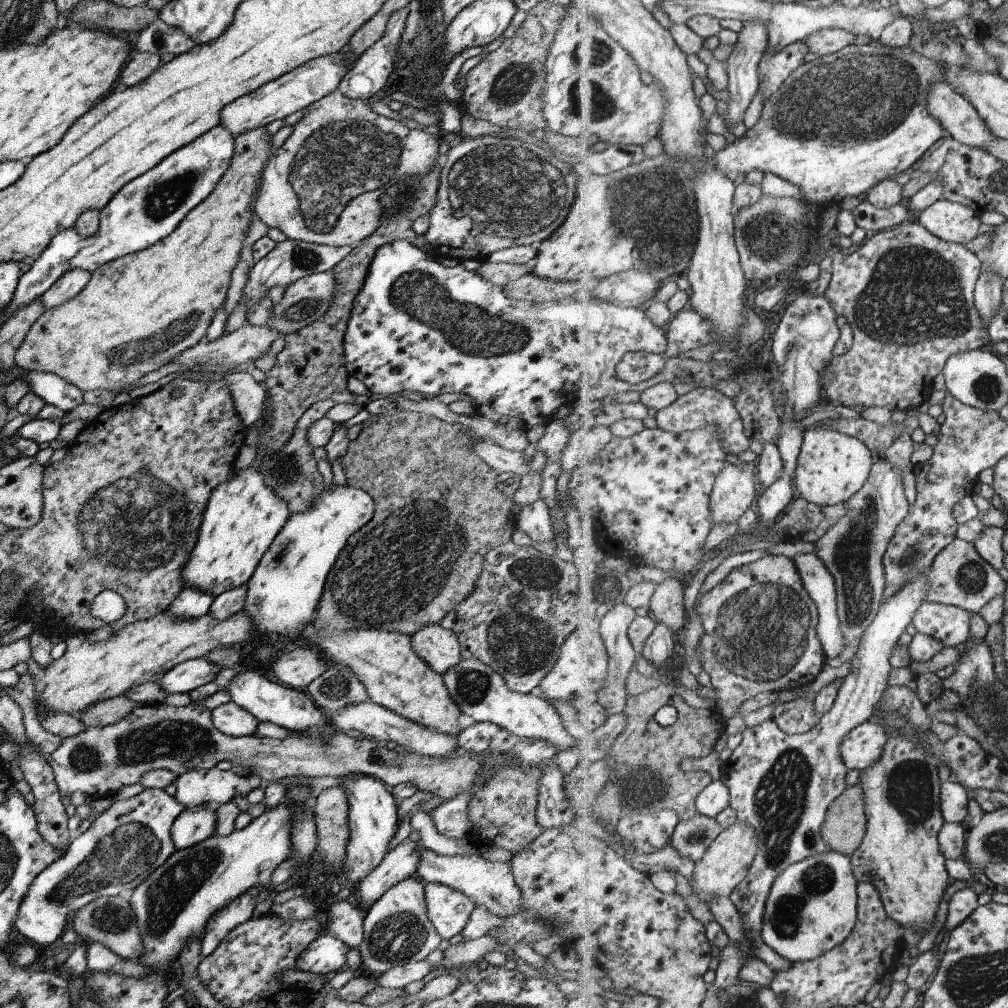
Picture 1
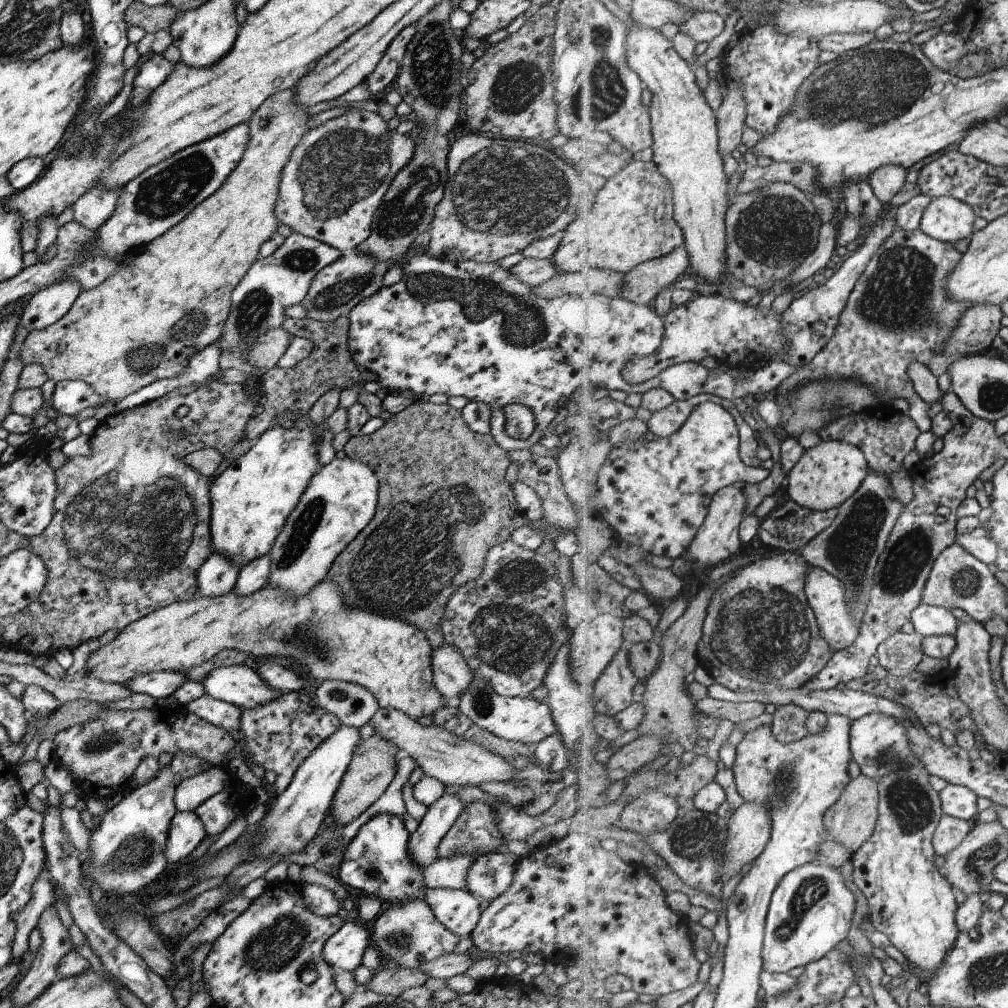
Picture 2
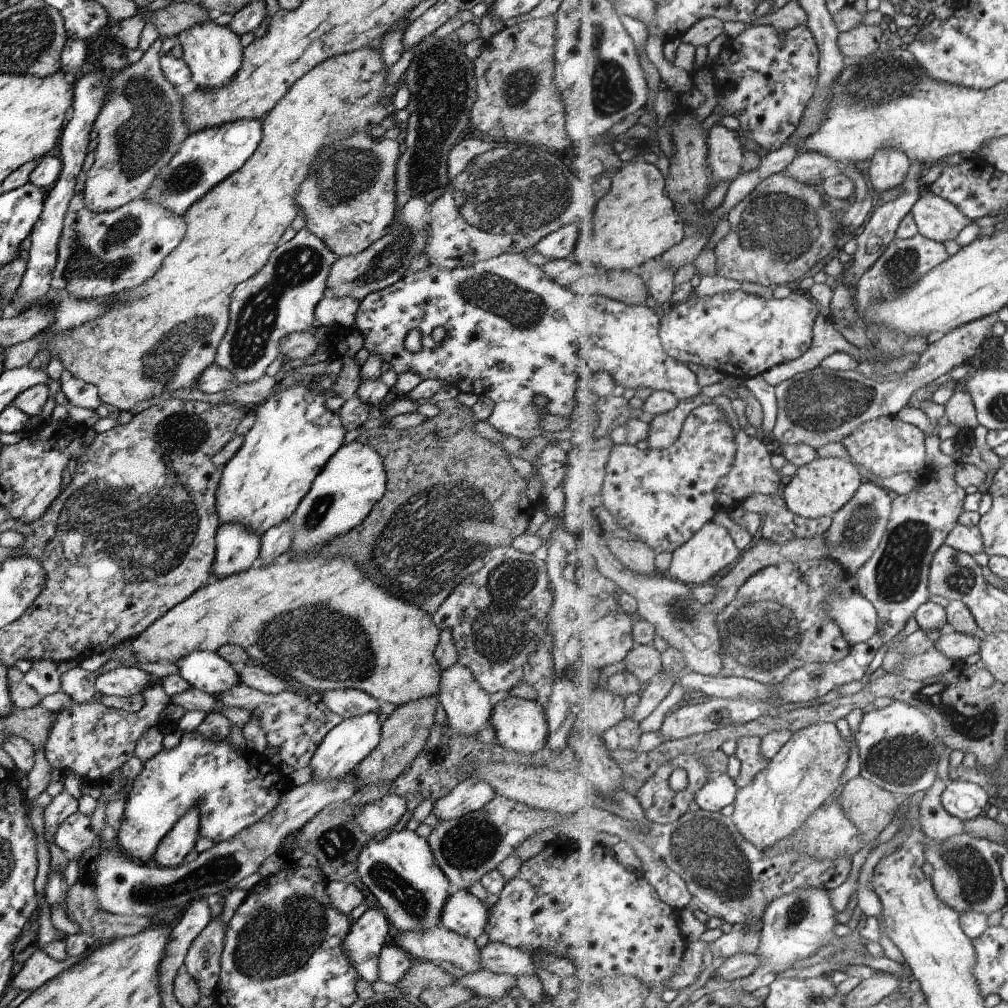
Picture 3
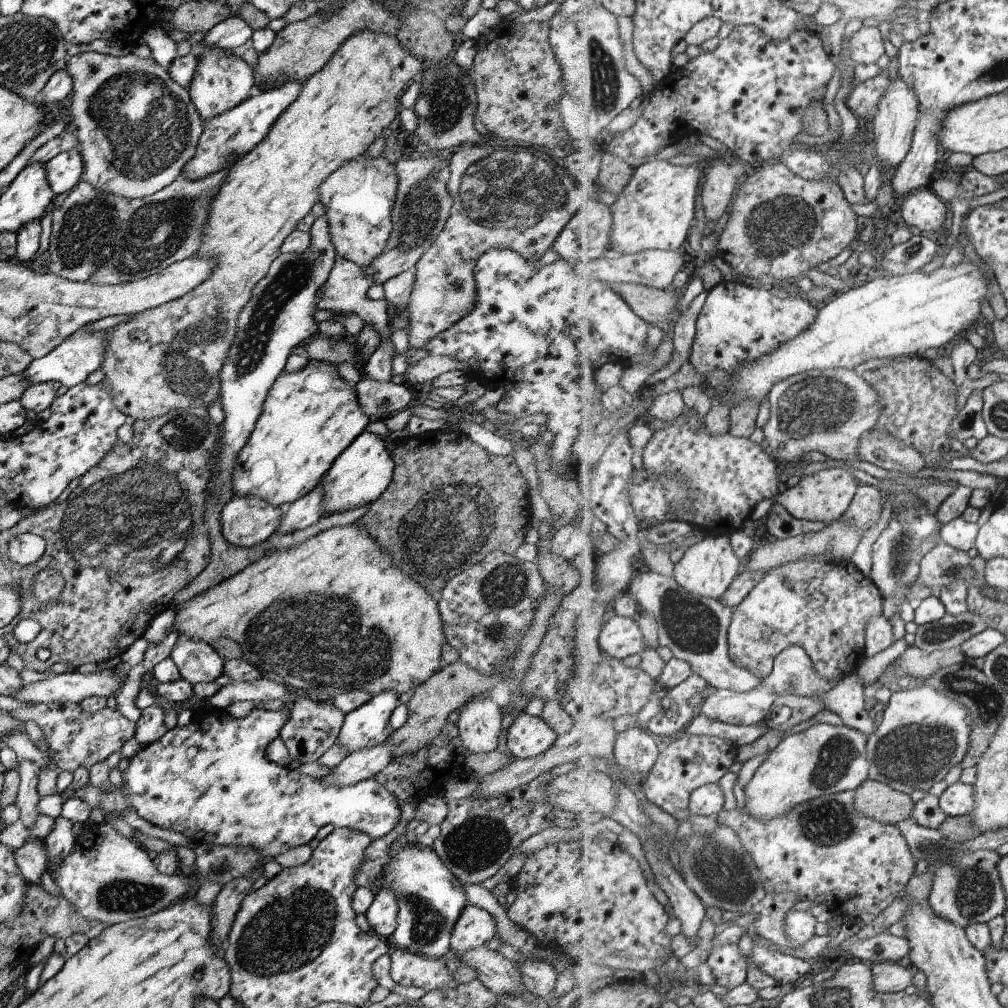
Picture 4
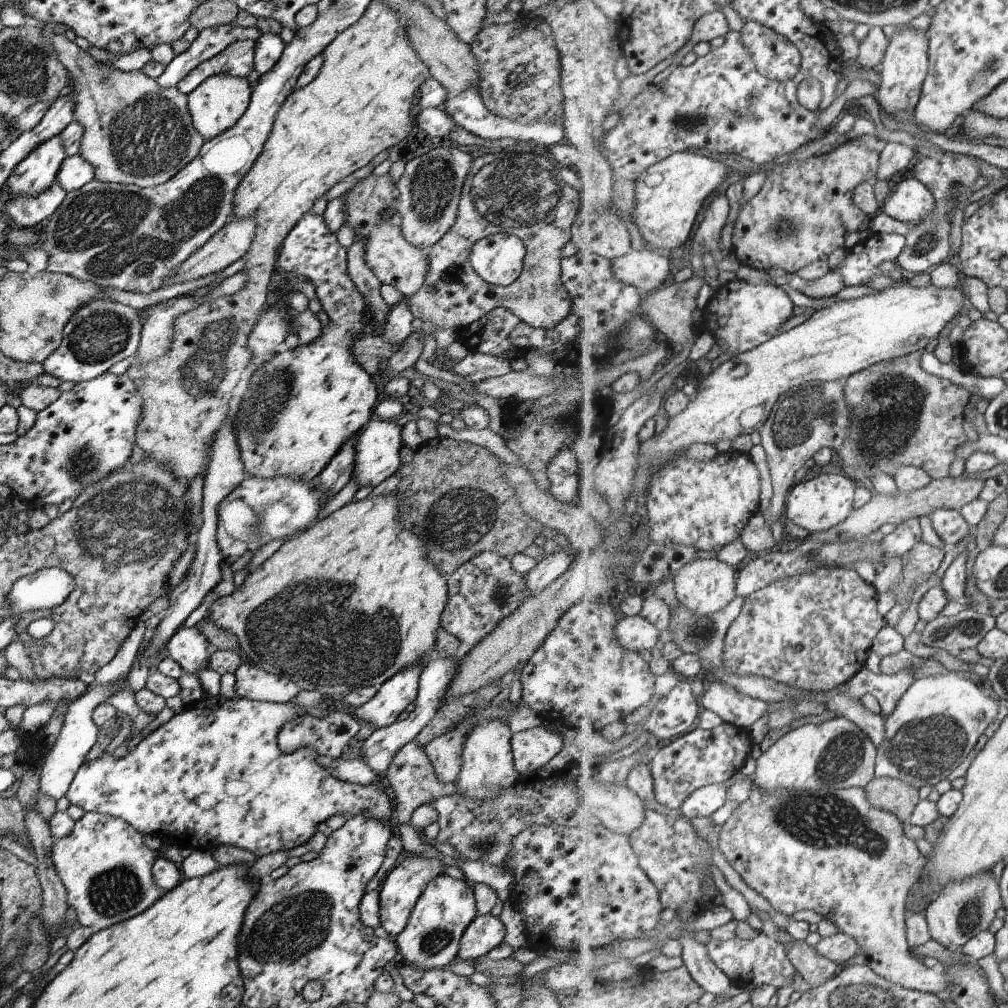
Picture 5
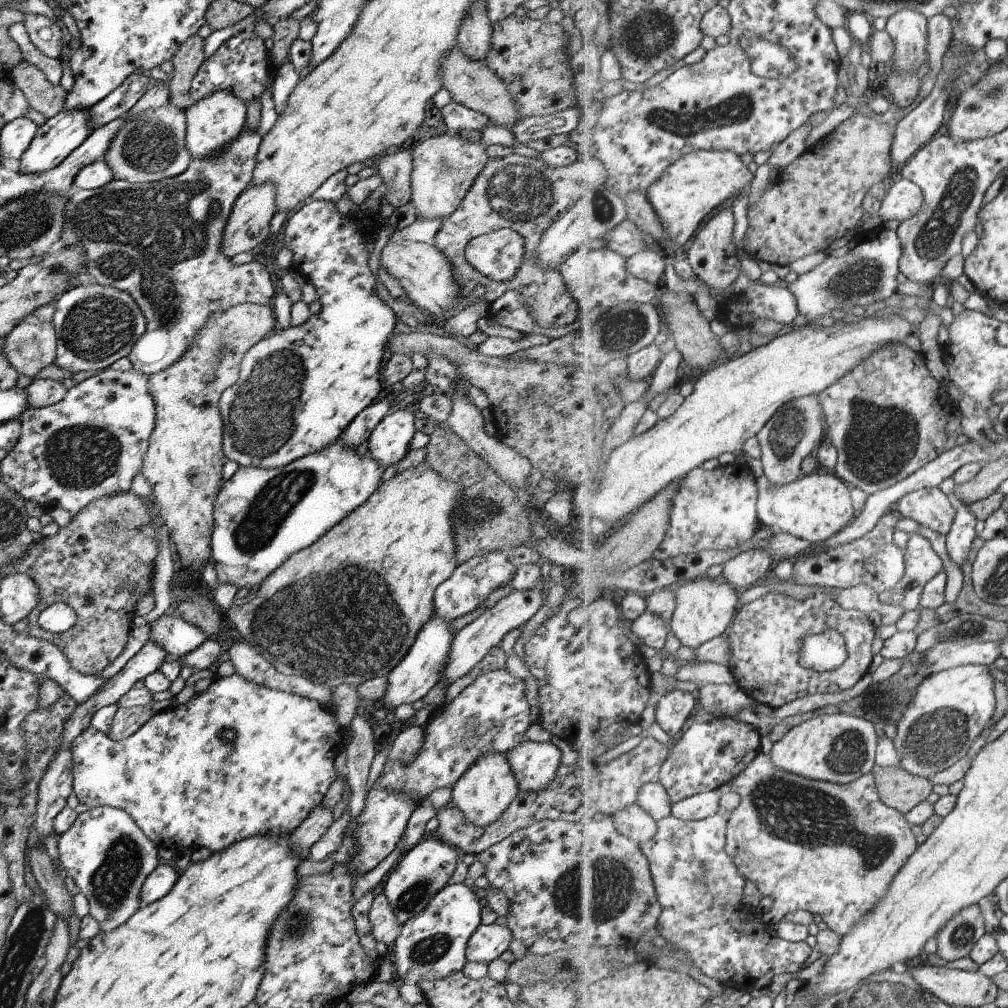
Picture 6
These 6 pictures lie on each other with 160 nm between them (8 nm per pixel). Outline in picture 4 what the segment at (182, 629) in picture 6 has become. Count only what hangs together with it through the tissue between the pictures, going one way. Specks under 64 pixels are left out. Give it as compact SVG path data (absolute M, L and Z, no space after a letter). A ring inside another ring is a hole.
M177 638L168 656L177 667L180 678L190 682L210 683L222 675L222 659L205 641Z

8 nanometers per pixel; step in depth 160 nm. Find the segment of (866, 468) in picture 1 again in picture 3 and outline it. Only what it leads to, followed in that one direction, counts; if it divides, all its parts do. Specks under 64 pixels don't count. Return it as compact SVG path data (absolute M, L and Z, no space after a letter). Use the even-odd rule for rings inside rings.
M817 456L808 465L798 468L781 493L785 496L789 510L795 514L810 519L821 519L840 511L856 495L863 481L859 468L853 462L835 456L824 458Z

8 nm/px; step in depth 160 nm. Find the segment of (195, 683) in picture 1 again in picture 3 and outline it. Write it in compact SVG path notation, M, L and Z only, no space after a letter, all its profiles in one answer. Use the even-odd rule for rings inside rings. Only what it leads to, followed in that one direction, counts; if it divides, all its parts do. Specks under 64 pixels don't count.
M121 666L96 675L94 689L102 695L131 696L143 692L156 677L139 668Z

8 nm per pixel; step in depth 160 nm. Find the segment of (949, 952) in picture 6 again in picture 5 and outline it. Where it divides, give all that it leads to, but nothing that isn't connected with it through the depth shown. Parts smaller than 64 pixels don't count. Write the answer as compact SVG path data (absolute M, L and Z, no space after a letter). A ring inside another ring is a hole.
M981 872L981 876L969 878L961 884L953 882L947 888L943 888L939 898L933 900L923 914L932 939L954 953L987 930L1001 907L1003 896L1000 892L1000 882L997 882L990 872Z

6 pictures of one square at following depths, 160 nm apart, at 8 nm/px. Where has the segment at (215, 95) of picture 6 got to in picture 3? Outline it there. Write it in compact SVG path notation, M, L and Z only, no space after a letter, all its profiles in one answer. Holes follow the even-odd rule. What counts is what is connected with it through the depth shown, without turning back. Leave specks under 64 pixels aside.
M213 19L191 25L176 34L182 48L181 59L185 61L191 73L191 82L196 87L205 89L219 88L232 82L240 67L242 47L237 36L226 25L219 25Z

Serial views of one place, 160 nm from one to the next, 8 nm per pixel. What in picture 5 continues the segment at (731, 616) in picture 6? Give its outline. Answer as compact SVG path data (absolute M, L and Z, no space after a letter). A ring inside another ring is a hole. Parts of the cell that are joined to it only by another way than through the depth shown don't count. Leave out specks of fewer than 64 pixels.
M697 558L697 562L687 564L674 578L674 590L676 598L687 610L693 612L693 616L705 618L705 616L716 615L737 597L737 582L735 578L736 568L725 564L717 558Z

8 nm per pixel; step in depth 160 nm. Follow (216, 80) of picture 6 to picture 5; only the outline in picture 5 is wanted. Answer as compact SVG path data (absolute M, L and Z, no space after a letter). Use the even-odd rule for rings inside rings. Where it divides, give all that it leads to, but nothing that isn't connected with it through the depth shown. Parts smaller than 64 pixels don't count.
M235 40L227 48L223 48L215 56L204 60L187 72L185 78L181 78L174 86L183 96L193 92L197 86L207 80L209 76L233 76L233 78L247 78L253 70L253 40Z

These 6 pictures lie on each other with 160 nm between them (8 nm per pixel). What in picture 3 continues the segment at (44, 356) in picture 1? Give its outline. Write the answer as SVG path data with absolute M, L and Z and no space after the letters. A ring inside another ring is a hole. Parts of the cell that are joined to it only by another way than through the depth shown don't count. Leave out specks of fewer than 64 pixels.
M361 47L360 49L351 51L350 53L340 54L317 64L308 73L300 76L289 88L287 92L262 116L261 118L261 138L257 148L254 148L253 154L245 160L245 162L227 178L224 178L219 184L216 184L211 190L208 190L199 200L196 200L182 214L185 223L185 232L181 237L179 244L160 262L158 271L146 278L140 285L125 290L120 290L114 294L114 302L108 306L108 309L101 313L92 321L80 324L79 326L70 328L68 331L60 332L59 335L35 335L26 341L11 345L3 351L2 365L5 369L16 369L30 363L30 360L40 351L44 351L49 358L55 356L62 364L64 373L67 376L91 383L97 391L99 400L105 404L111 404L119 411L128 411L134 404L147 400L152 396L157 396L162 392L171 392L177 388L194 388L195 379L201 374L206 366L214 362L216 346L219 344L221 337L224 335L228 323L228 304L230 301L231 291L241 281L247 280L253 276L265 261L269 258L273 249L280 242L282 234L289 228L289 224L296 213L296 202L294 201L294 192L301 181L304 181L308 170L313 170L312 160L316 154L329 143L344 137L352 135L356 132L369 132L371 126L378 124L381 119L391 113L390 108L382 108L377 104L383 93L383 81L387 75L387 70L383 70L383 62L380 57L380 50L375 48Z

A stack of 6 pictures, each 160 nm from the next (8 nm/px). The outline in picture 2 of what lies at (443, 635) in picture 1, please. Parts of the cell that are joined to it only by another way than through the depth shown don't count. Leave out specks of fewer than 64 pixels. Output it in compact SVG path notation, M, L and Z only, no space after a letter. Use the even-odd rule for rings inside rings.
M445 642L442 646L432 648L430 667L433 684L445 701L448 698L458 698L472 679L472 672L458 648Z

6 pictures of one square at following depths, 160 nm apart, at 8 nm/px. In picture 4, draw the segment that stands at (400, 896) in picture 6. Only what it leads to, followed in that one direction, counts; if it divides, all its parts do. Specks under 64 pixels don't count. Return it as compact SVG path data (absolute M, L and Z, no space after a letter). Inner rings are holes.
M386 882L364 912L370 932L381 939L387 939L395 930L397 911L396 897Z

